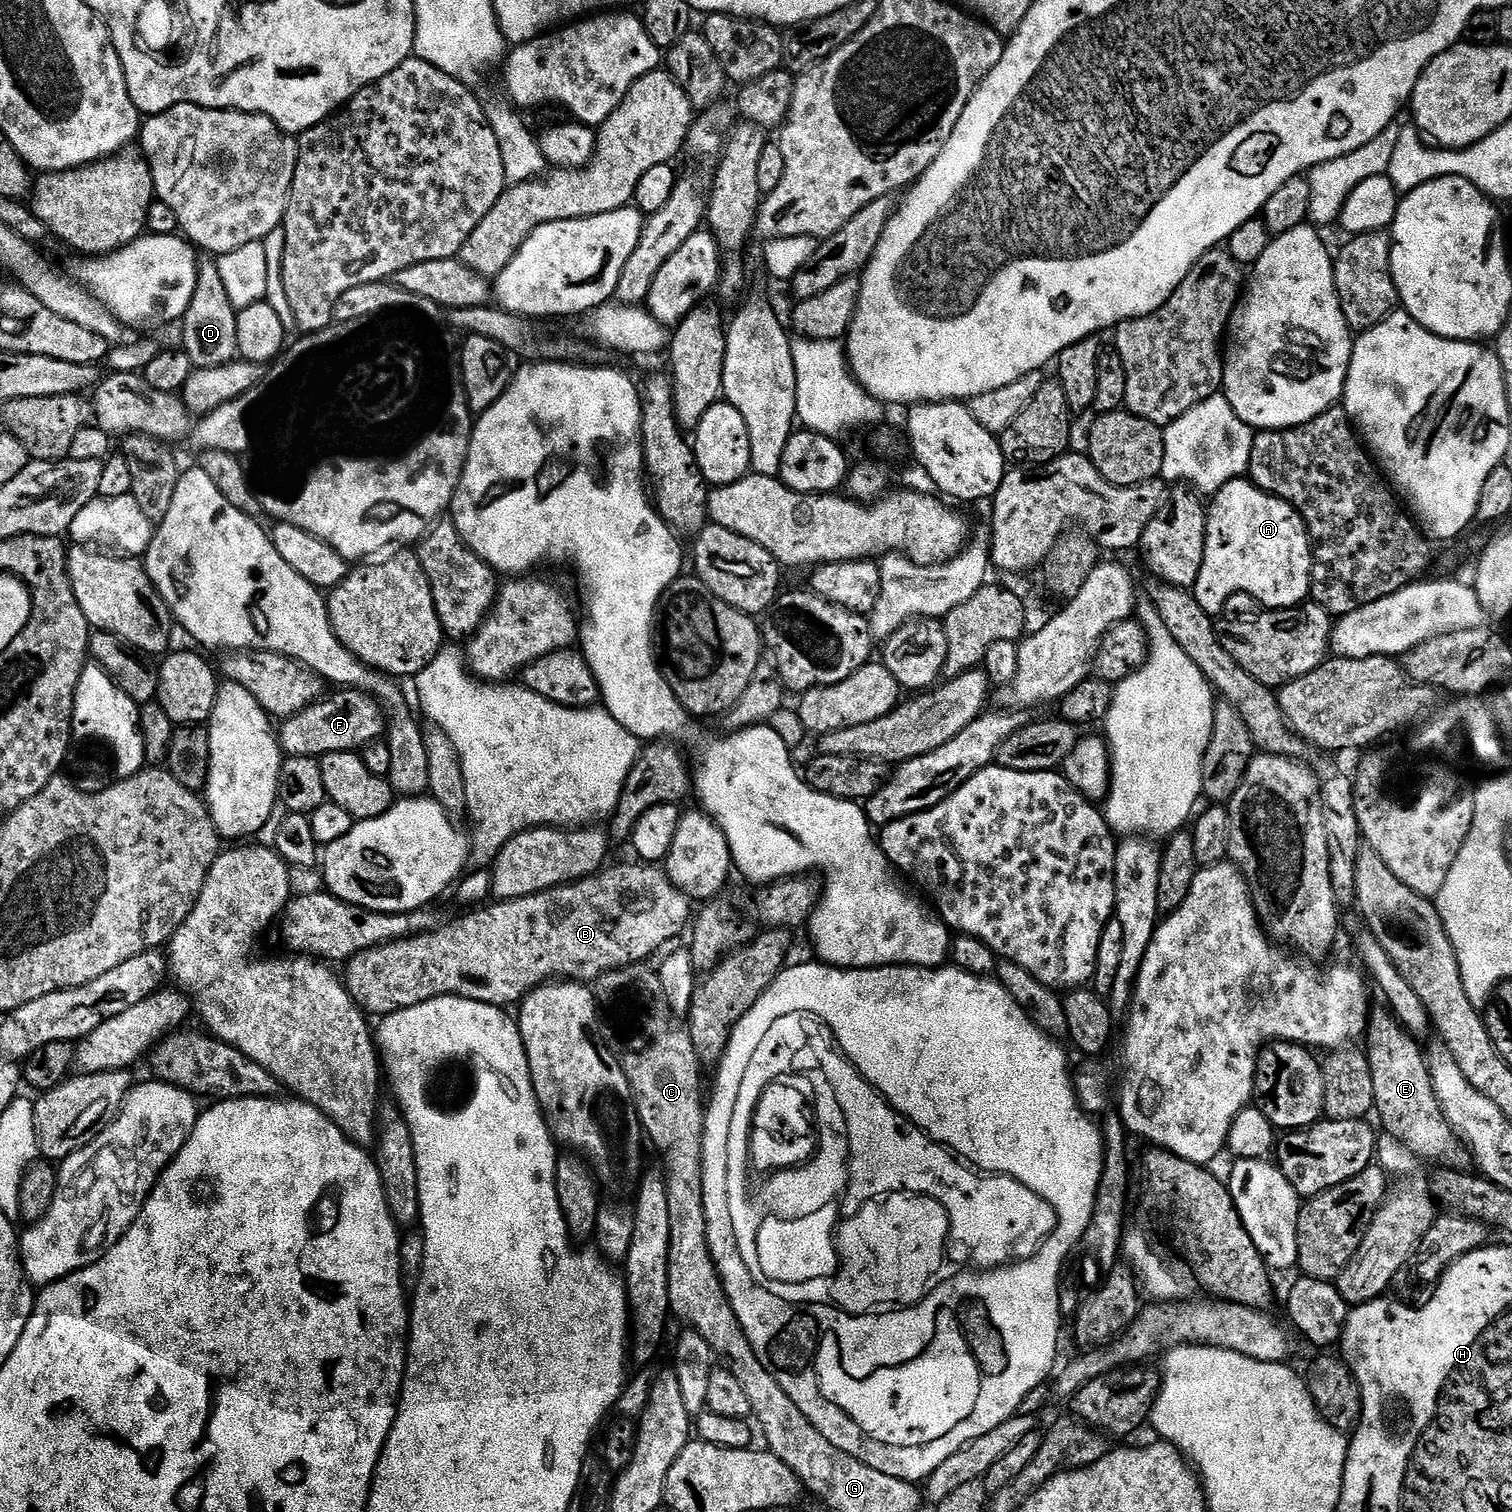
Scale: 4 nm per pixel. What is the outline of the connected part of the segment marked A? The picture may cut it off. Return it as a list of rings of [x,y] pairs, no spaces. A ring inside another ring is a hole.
[[[1241,478],[1239,480],[1232,480],[1226,486],[1222,486],[1211,497],[1210,503],[1206,508],[1206,515],[1208,517],[1208,525],[1206,526],[1206,534],[1204,535],[1204,561],[1202,562],[1202,570],[1196,579],[1196,586],[1194,595],[1196,601],[1202,606],[1202,610],[1206,610],[1209,616],[1216,618],[1221,615],[1220,612],[1224,608],[1224,603],[1227,602],[1231,596],[1236,596],[1241,592],[1244,596],[1253,596],[1258,603],[1264,604],[1265,609],[1275,610],[1277,608],[1295,608],[1309,599],[1312,590],[1312,541],[1308,535],[1308,527],[1304,525],[1304,520],[1300,513],[1292,507],[1291,504],[1284,500],[1279,500],[1276,496],[1264,492],[1261,488],[1257,488],[1252,483],[1251,479]]]

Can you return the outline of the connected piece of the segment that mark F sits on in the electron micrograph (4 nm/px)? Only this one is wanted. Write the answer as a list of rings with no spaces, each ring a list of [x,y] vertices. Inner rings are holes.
[[[340,690],[337,696],[321,699],[302,710],[296,716],[289,716],[279,725],[278,739],[280,747],[288,756],[311,756],[319,758],[328,752],[356,752],[372,740],[381,739],[386,732],[386,716],[381,705],[371,695],[359,690]]]

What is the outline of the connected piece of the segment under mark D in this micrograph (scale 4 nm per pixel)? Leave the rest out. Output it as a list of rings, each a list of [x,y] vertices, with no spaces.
[[[208,254],[201,255],[196,270],[194,298],[182,321],[182,327],[184,327],[182,350],[191,358],[195,367],[213,368],[214,366],[231,364],[233,360],[237,359],[237,311],[238,309],[230,302],[230,294],[226,294],[224,279],[222,274],[218,274],[215,259]]]

